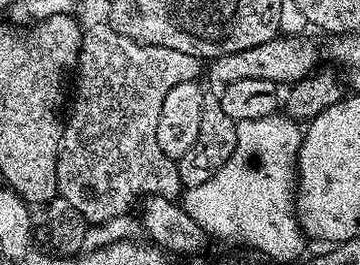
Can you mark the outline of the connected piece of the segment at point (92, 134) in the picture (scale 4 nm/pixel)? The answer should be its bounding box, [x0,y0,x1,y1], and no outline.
[57,21,203,224]

